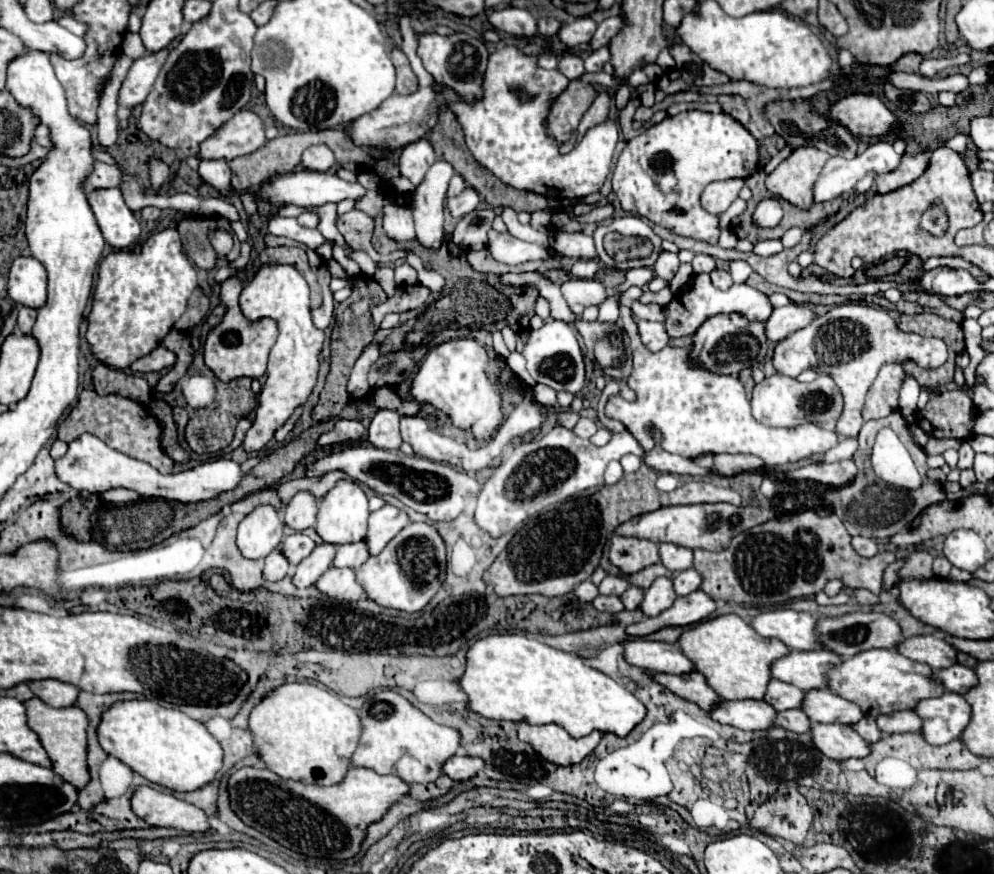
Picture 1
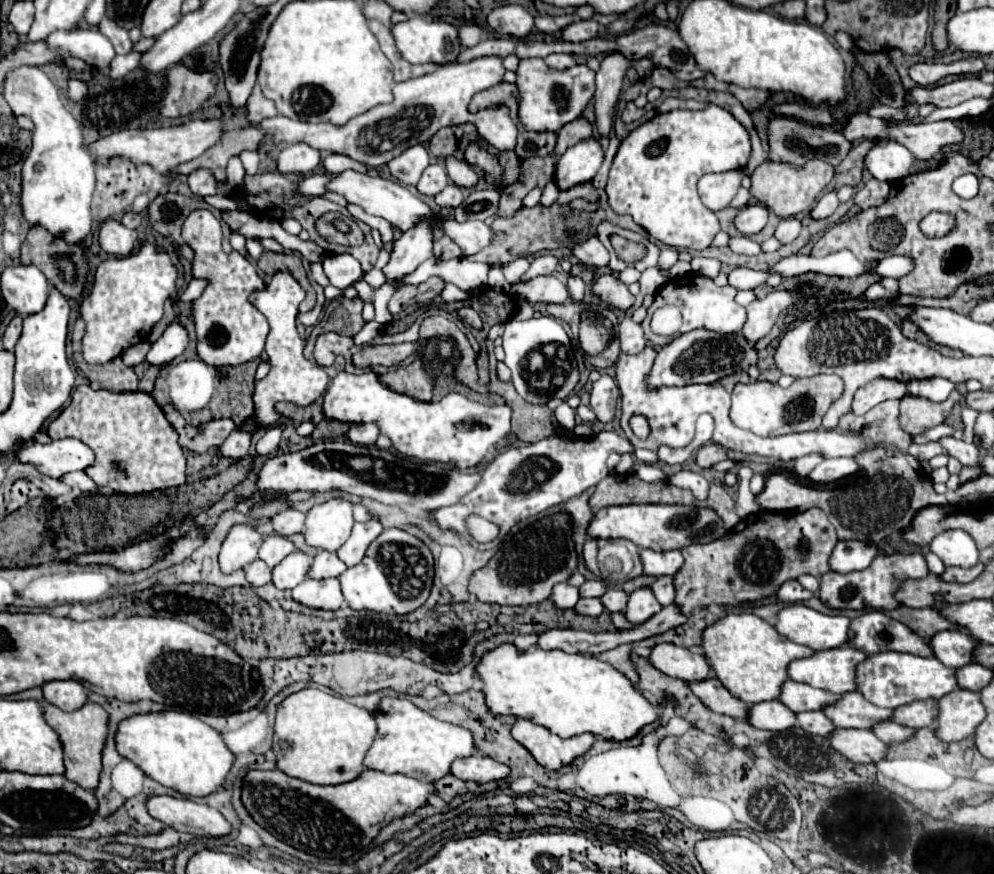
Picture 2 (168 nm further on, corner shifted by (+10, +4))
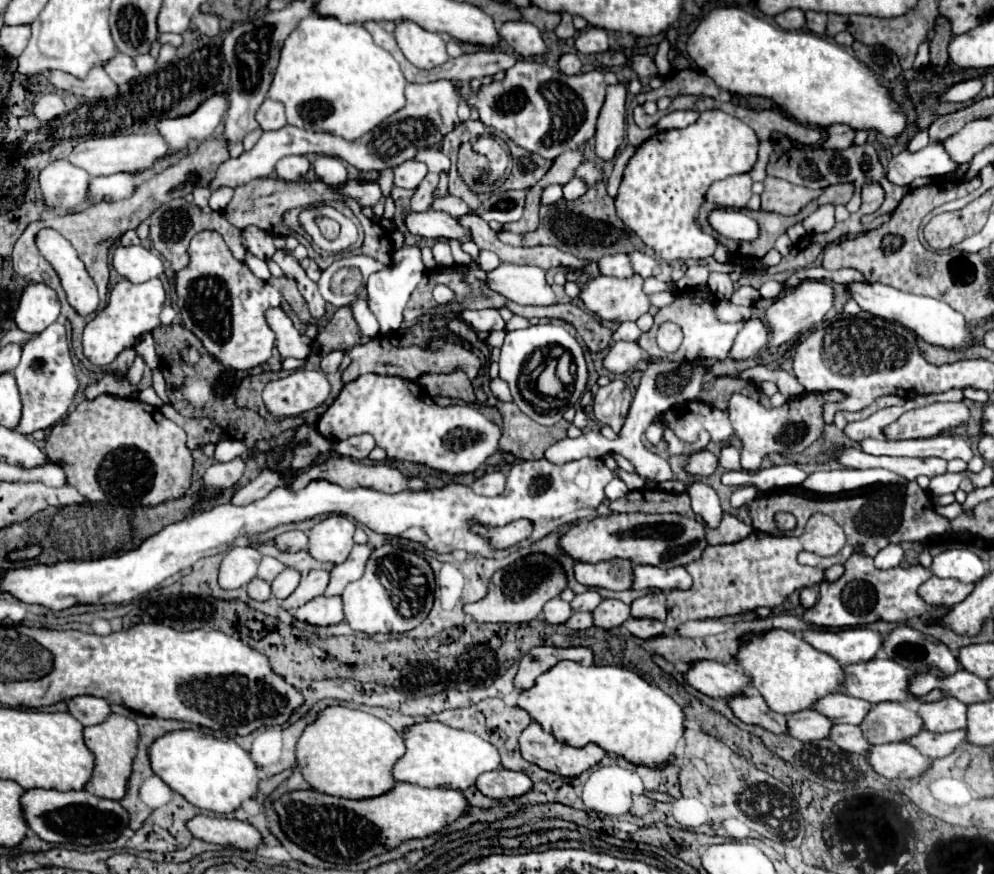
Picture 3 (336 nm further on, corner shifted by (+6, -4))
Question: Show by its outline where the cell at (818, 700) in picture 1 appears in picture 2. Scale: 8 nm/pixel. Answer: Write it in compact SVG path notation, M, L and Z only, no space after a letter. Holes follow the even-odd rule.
M850 691L840 695L840 699L832 705L826 705L822 713L836 727L854 727L854 729L870 729L874 723L890 719L888 709L880 709L868 703L858 691Z

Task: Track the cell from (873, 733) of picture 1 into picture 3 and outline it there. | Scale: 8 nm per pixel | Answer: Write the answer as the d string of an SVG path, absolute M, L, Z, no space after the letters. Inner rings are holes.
M964 729L950 731L950 733L924 731L924 733L920 733L920 737L912 737L910 745L916 745L916 749L920 749L920 753L924 753L926 757L938 759L938 757L950 755L964 741L966 741L966 731Z

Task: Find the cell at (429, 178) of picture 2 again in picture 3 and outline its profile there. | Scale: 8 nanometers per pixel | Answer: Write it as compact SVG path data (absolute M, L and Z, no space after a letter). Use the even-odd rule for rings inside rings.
M428 173L424 177L424 181L418 185L412 201L410 201L410 209L420 213L420 211L426 211L430 205L432 205L432 193L438 185L438 173Z

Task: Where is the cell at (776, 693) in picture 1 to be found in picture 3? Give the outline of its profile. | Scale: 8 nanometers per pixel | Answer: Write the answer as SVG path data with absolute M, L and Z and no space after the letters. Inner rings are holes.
M832 693L832 697L824 697L824 701L816 705L816 709L820 709L820 713L828 713L832 721L852 725L860 725L872 707L874 705L870 701L856 699L846 693Z

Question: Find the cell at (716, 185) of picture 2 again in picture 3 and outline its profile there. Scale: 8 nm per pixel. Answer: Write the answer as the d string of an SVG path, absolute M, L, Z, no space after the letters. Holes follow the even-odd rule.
M748 173L732 175L710 185L706 199L724 209L742 209L752 197L752 179Z

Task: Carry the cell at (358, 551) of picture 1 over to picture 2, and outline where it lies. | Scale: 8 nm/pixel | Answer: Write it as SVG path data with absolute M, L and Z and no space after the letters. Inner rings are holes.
M320 549L312 561L312 569L308 575L316 577L316 579L324 579L324 577L338 577L344 571L346 571L346 565L344 565L344 561L338 559L336 553Z

